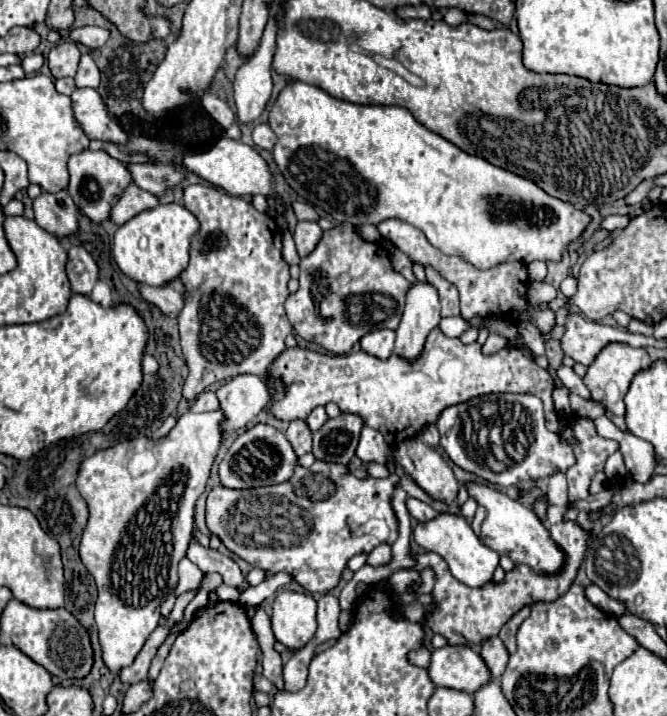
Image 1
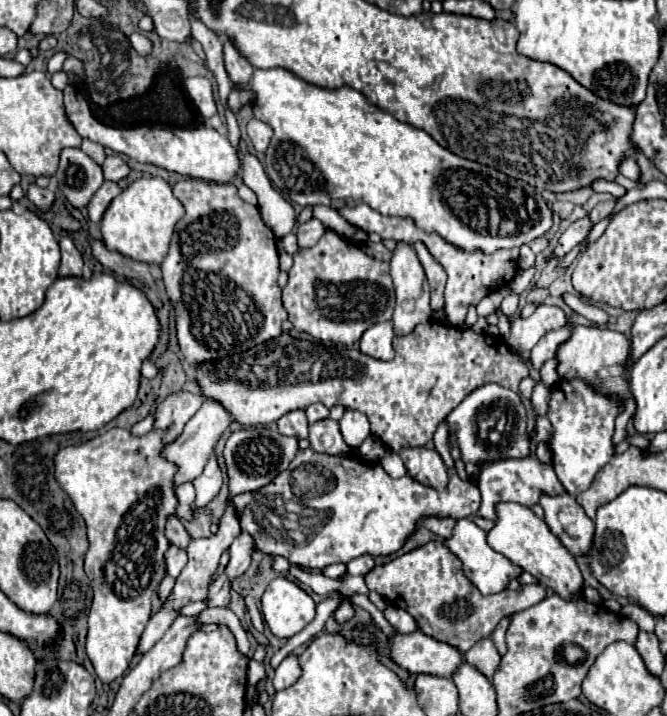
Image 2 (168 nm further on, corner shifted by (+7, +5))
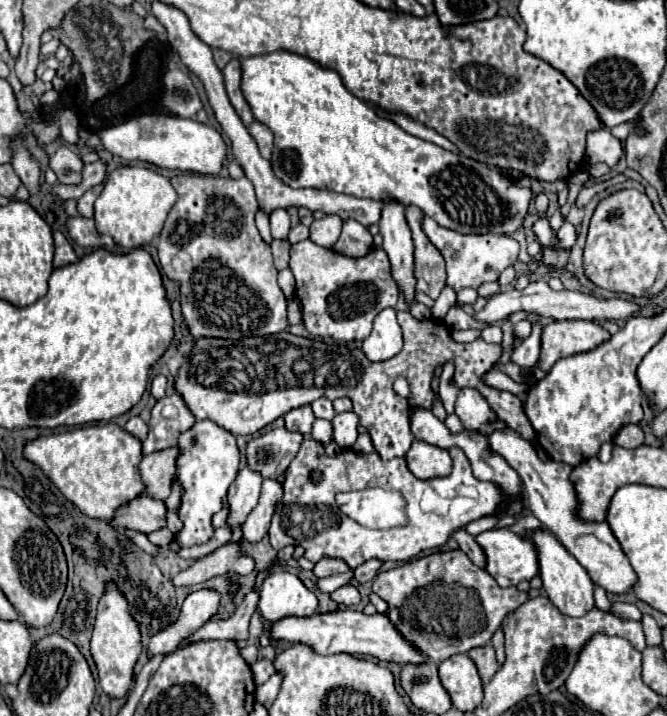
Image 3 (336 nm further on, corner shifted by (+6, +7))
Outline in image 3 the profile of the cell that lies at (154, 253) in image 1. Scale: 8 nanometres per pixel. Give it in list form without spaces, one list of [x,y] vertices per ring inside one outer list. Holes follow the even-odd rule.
[[[123,166],[109,172],[105,188],[95,200],[95,224],[101,234],[109,234],[117,246],[135,250],[153,244],[163,230],[167,212],[175,206],[177,192],[169,178],[149,168]]]

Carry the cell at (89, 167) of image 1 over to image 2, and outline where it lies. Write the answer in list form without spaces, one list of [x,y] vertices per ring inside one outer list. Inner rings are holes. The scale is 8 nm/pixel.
[[[64,148],[60,152],[60,166],[54,178],[74,208],[86,206],[86,202],[90,202],[98,186],[104,182],[102,168],[80,148]]]

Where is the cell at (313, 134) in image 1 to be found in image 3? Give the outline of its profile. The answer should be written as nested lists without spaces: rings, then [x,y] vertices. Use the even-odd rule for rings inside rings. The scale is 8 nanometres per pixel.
[[[279,50],[279,52],[271,52],[271,54],[265,54],[265,56],[253,56],[253,58],[245,58],[241,60],[241,68],[243,68],[243,82],[241,82],[241,90],[243,90],[243,96],[245,100],[249,102],[251,110],[253,110],[253,116],[255,120],[259,120],[261,124],[269,126],[271,132],[275,134],[275,148],[273,148],[273,156],[271,156],[271,164],[273,164],[273,172],[279,180],[283,180],[287,186],[291,188],[315,188],[315,190],[333,190],[333,192],[343,192],[343,194],[353,194],[357,198],[373,198],[373,200],[399,200],[399,204],[403,206],[417,206],[421,208],[423,214],[431,216],[439,226],[443,228],[451,228],[459,234],[495,234],[495,236],[501,236],[501,234],[511,234],[515,230],[519,230],[523,226],[523,220],[527,216],[527,210],[529,210],[529,204],[533,200],[533,190],[527,188],[527,186],[519,186],[515,180],[511,180],[509,176],[505,176],[503,172],[499,170],[491,170],[489,166],[477,162],[477,160],[471,160],[471,158],[465,158],[465,156],[459,156],[459,154],[453,154],[433,142],[427,142],[427,140],[421,140],[417,136],[411,136],[409,132],[405,132],[403,128],[399,128],[393,120],[389,118],[383,118],[383,116],[377,116],[375,108],[363,100],[359,100],[357,96],[353,96],[345,84],[341,82],[341,76],[329,68],[323,68],[319,64],[315,64],[313,60],[309,58],[303,58],[299,54],[293,54],[293,52],[285,52],[285,50]]]

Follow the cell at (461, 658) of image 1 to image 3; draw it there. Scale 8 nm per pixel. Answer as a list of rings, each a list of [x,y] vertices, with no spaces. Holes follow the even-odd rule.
[[[337,610],[331,614],[313,614],[309,618],[283,618],[273,624],[271,636],[277,640],[289,640],[289,642],[299,642],[299,644],[309,644],[315,648],[319,654],[337,654],[337,652],[347,652],[347,654],[363,654],[363,656],[373,656],[377,660],[385,662],[397,662],[397,664],[423,664],[427,662],[427,656],[415,648],[409,640],[403,640],[399,636],[399,630],[387,620],[385,614],[373,614],[367,616],[363,612],[353,612],[353,610]]]

